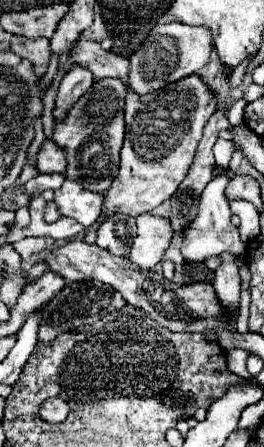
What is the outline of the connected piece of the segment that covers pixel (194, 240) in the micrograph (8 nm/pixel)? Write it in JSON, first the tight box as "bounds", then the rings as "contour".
{"bounds":[182,138,244,264],"contour":[[[218,138],[216,144],[214,144],[214,158],[216,158],[216,168],[218,168],[218,176],[214,176],[202,196],[200,196],[200,208],[198,208],[198,216],[196,220],[190,224],[190,228],[184,232],[184,242],[182,242],[182,256],[186,262],[192,262],[192,264],[202,264],[206,258],[210,256],[218,256],[222,252],[232,252],[236,256],[242,256],[244,254],[244,246],[240,242],[240,236],[238,236],[238,228],[230,222],[230,208],[228,208],[228,198],[226,198],[226,186],[228,186],[228,162],[230,162],[230,156],[234,152],[234,144],[230,140],[222,140]]]}

